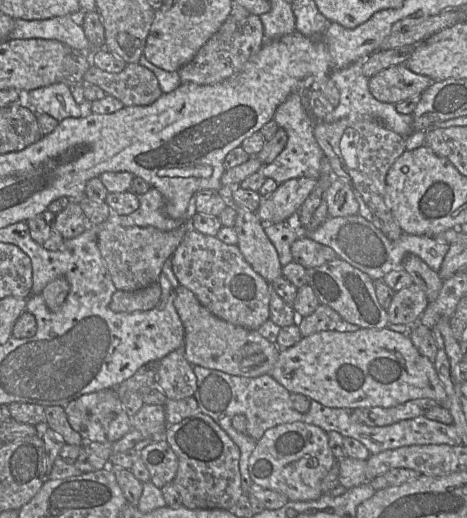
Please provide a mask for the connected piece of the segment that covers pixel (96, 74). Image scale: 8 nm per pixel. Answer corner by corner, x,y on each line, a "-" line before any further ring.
139,63
127,64
119,73
109,73
91,65
83,76
85,84
94,84
120,100
124,107
147,106
163,93
155,74

